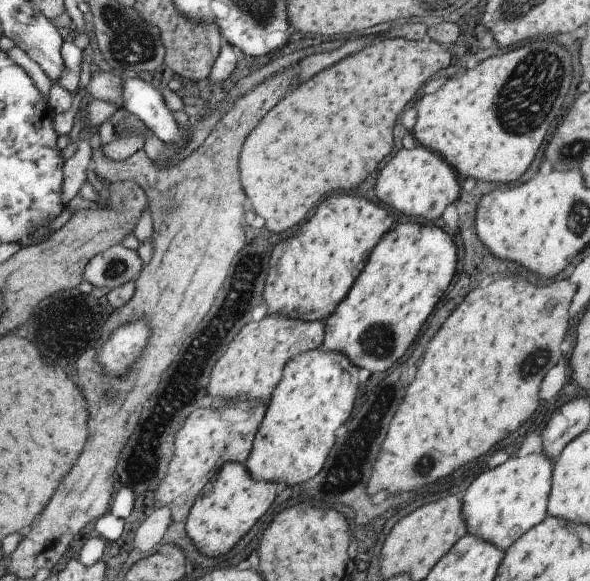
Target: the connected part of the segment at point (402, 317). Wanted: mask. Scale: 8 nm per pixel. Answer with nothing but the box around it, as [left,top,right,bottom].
[318,223,456,373]

